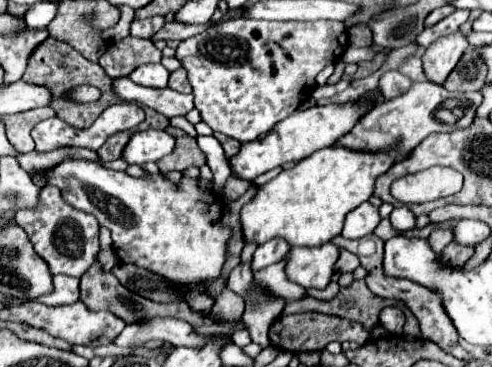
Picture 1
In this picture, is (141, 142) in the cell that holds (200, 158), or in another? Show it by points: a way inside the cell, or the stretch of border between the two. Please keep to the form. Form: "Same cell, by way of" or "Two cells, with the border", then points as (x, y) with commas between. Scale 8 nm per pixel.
Two cells, with the border (156, 162), (162, 159), (162, 157), (170, 155), (176, 146), (176, 139), (166, 130)

